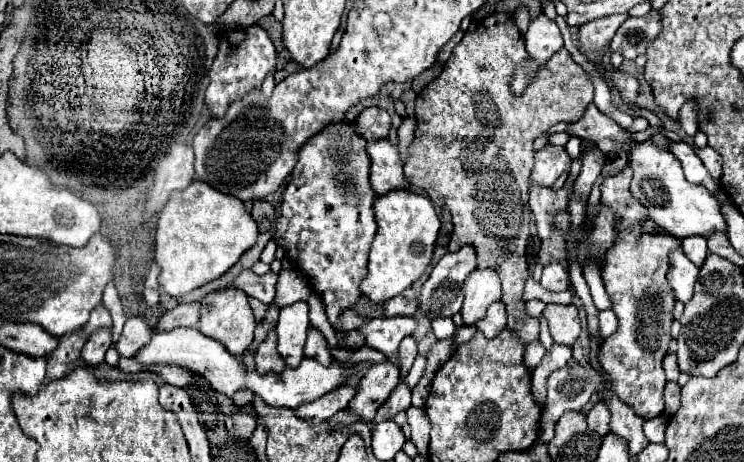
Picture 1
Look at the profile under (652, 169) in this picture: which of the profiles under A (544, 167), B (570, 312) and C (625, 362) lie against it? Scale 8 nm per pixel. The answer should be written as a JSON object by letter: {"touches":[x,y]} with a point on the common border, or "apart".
{"A":"apart","B":"apart","C":{"touches":[632,193]}}

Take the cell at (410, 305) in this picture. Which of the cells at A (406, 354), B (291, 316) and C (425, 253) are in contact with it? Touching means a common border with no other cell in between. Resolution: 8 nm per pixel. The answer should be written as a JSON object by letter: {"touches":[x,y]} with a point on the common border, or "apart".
{"A":"apart","B":"apart","C":{"touches":[396,294]}}

